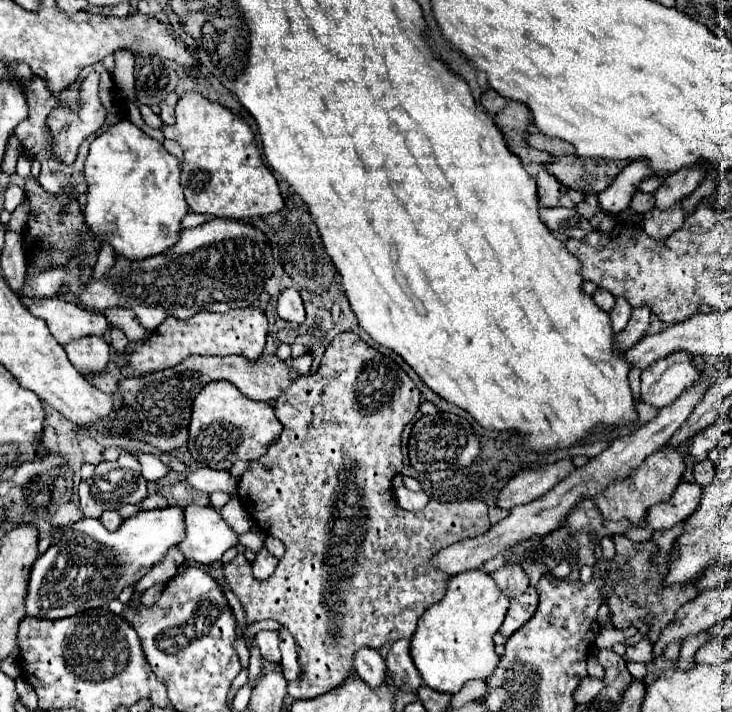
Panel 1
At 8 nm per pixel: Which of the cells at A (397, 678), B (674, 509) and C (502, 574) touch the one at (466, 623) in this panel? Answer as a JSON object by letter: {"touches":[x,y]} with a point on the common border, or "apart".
{"A":{"touches":[413,662]},"B":"apart","C":{"touches":[507,609]}}

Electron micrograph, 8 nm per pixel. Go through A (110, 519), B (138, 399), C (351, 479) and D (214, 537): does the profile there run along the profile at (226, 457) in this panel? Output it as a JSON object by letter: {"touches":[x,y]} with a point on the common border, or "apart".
{"A":"apart","B":{"touches":[201,390]},"C":{"touches":[279,435]},"D":"apart"}

